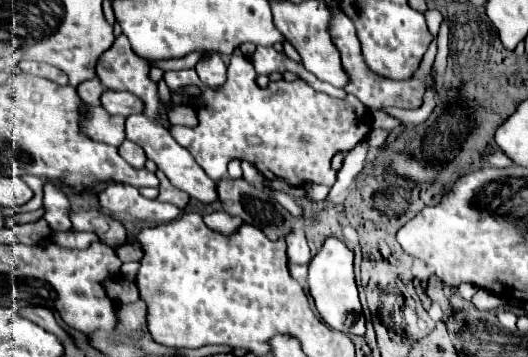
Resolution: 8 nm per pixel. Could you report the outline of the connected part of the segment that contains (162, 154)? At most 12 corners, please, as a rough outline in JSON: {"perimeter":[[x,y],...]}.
{"perimeter":[[145,115],[127,117],[143,147],[181,191],[213,203],[215,183],[171,133]]}

